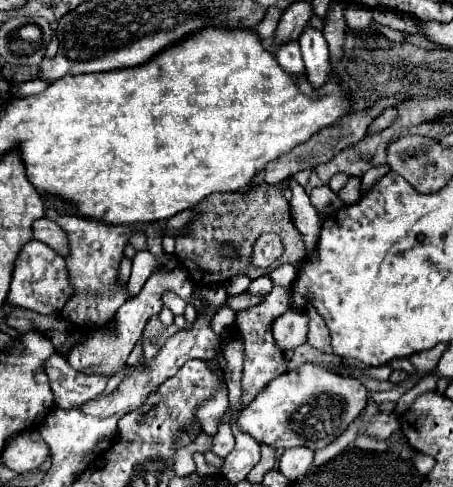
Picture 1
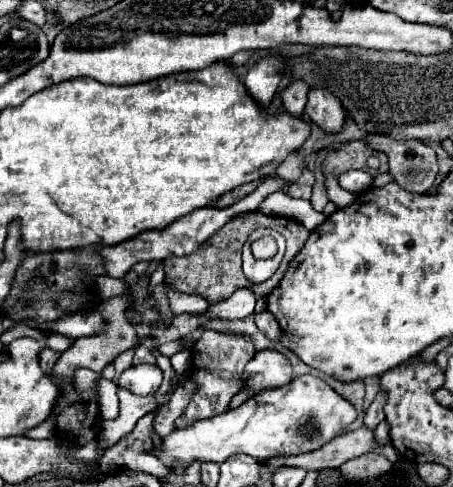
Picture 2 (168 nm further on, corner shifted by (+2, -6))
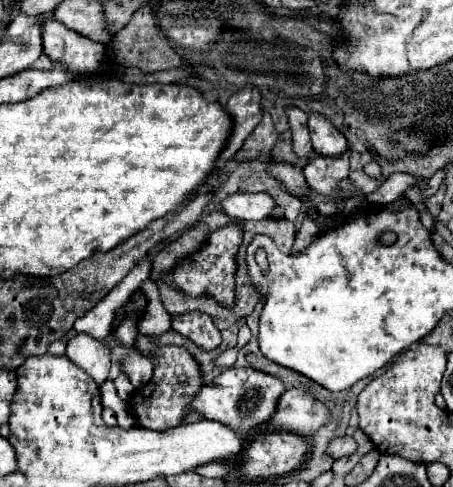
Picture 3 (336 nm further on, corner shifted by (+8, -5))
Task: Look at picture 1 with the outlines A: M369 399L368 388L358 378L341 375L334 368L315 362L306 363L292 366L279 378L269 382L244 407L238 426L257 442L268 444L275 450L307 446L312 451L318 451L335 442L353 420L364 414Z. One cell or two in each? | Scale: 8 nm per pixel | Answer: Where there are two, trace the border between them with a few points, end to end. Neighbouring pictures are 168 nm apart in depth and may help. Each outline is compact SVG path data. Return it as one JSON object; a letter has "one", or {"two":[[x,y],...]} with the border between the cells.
{"A":"one"}

